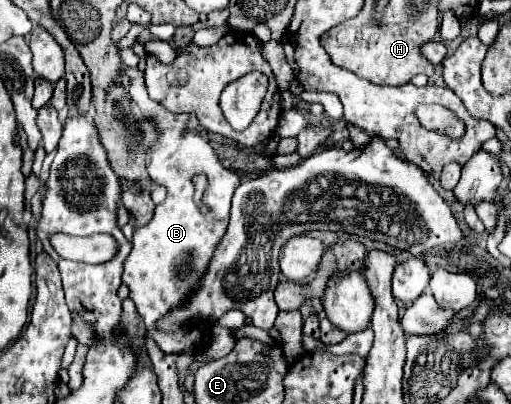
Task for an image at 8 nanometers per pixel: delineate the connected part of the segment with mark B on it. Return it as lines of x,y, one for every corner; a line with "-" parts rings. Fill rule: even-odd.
137,66
127,68
127,78
129,96
133,96
133,102
139,106
143,116
147,116
153,122
159,134
157,142
151,146
147,168
155,184
167,186
167,198
155,208
155,216
151,218
151,222
135,230
133,250
125,260
123,282
129,286
129,296
145,322
145,338
153,338
165,354
175,354
177,368
187,370
193,364
197,350
209,338
209,322
205,322
203,328
199,320
187,320
179,326
179,330
173,332
159,330
157,322
173,308
183,308
187,298
207,272
211,256
227,230
231,198
241,180
235,172
221,166
215,150
205,138
185,128
189,120
187,114
173,114
163,104
149,98
143,70
139,70
-
199,174
205,174
209,182
201,198
209,212
201,212
193,202
193,178

